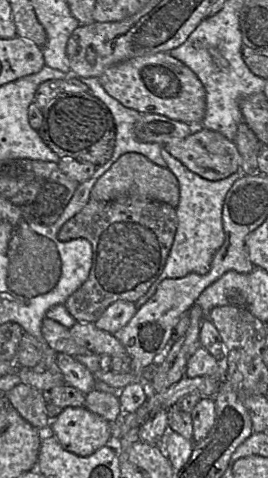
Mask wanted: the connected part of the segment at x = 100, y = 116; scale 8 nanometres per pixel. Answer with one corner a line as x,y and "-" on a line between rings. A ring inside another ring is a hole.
62,91
41,110
43,122
38,134
61,159
72,158
99,167
111,158
116,140
115,122
108,107
91,92

